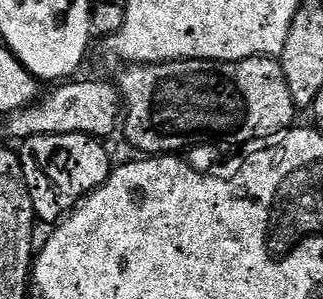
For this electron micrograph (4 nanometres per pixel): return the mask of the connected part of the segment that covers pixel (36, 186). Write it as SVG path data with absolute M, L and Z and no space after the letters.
M81 133L42 135L22 140L17 154L23 160L25 185L29 185L29 197L33 197L35 218L40 224L55 225L71 214L72 209L87 195L92 195L113 170L111 155L100 140Z

